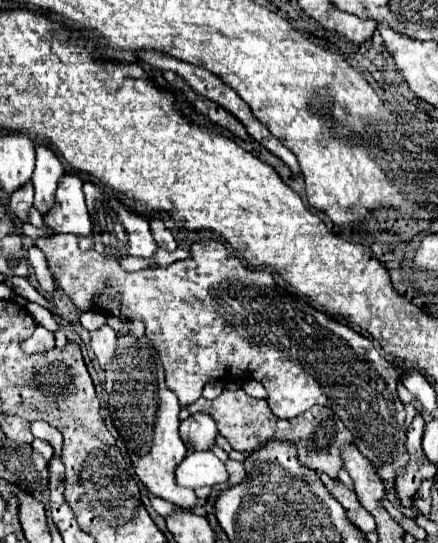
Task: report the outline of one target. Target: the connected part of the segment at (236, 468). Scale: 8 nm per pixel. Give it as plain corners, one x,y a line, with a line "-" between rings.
228,460
228,462
226,462
226,468
228,468
228,474
230,474
230,480
228,480
226,484
216,486
217,491
226,490
226,488
230,488
230,486
238,486
238,484
242,482
242,478
244,478
244,466
242,466
242,462

